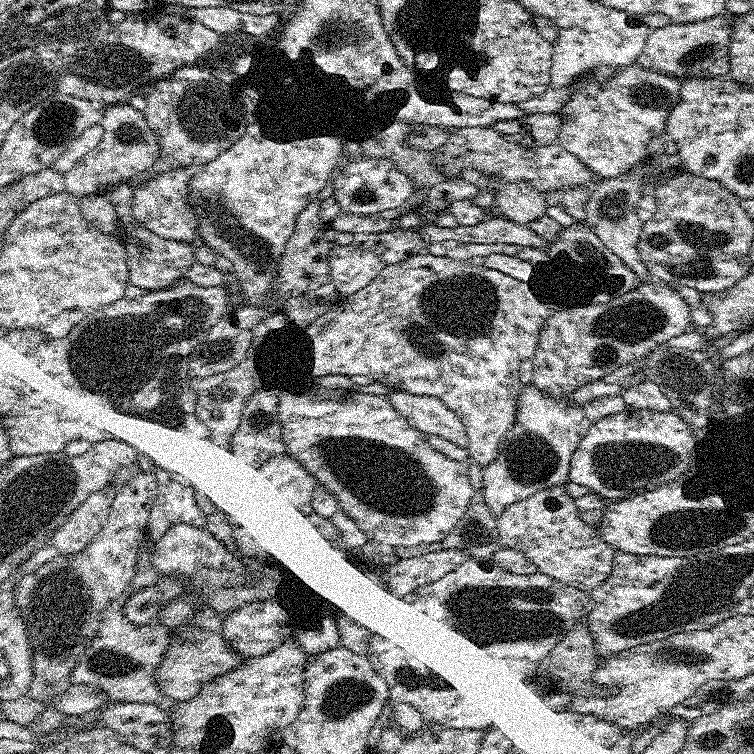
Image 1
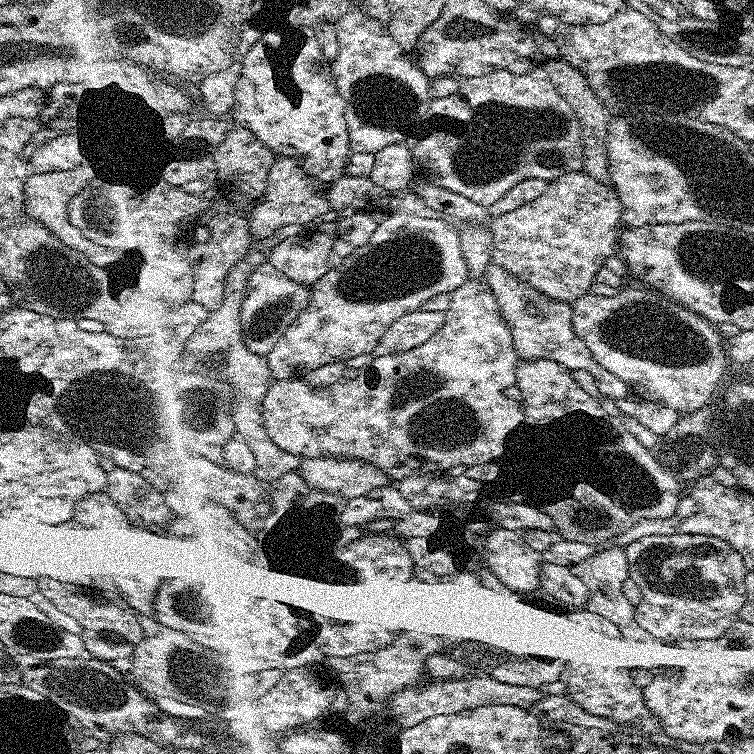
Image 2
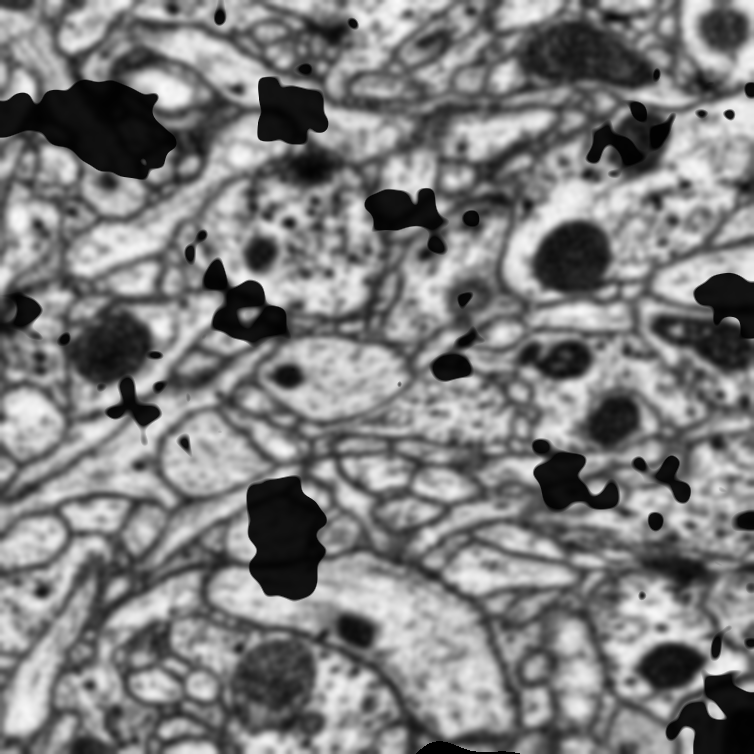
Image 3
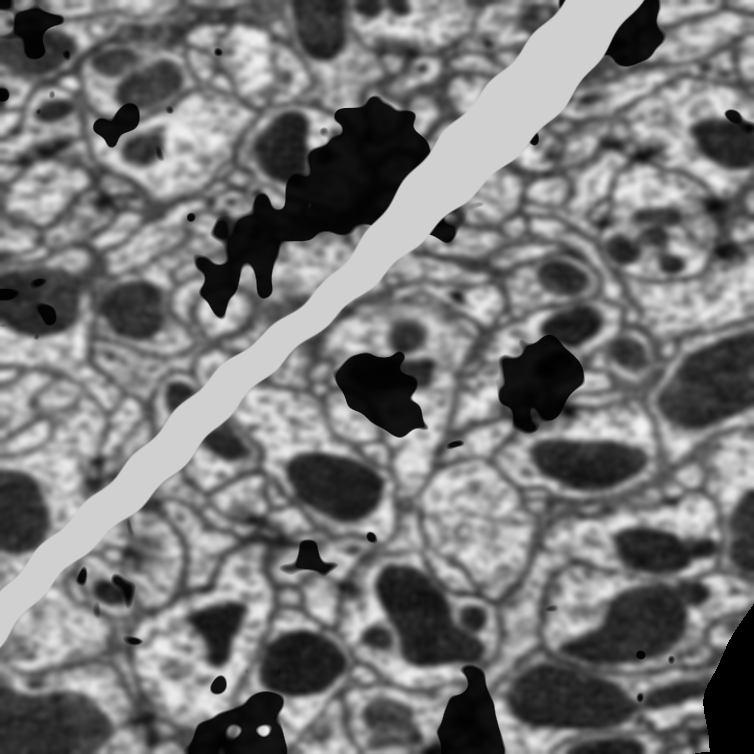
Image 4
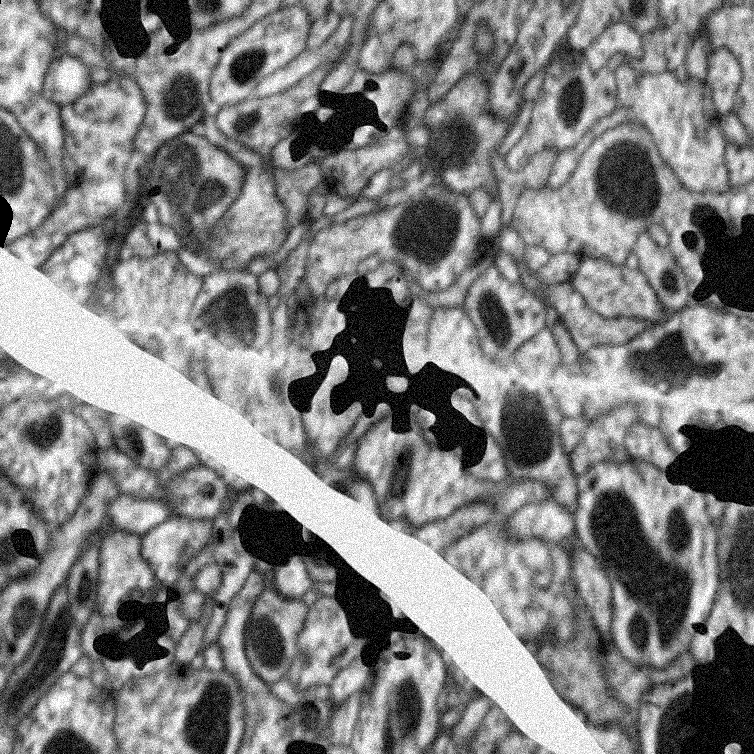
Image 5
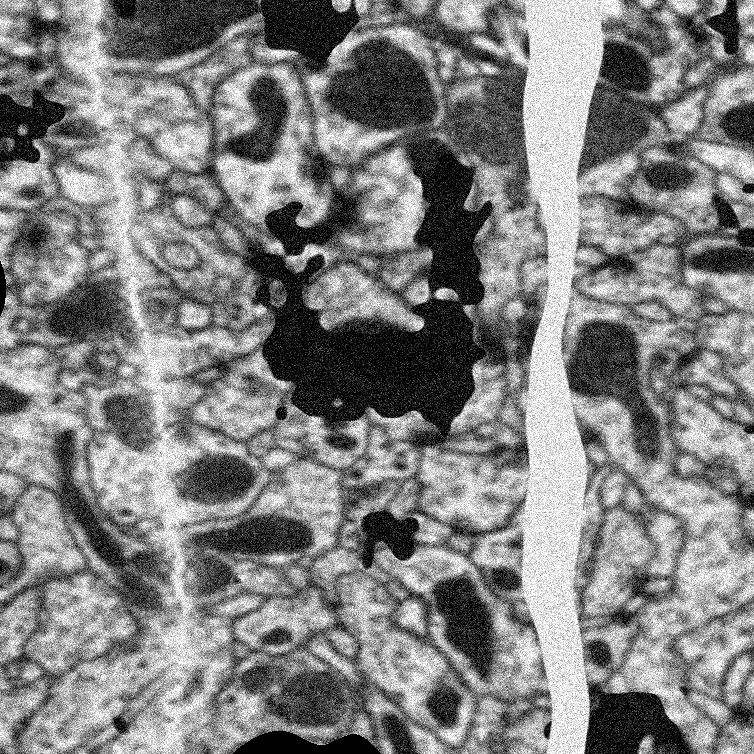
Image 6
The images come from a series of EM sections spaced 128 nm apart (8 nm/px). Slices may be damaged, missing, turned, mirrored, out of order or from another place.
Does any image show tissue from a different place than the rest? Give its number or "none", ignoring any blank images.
3

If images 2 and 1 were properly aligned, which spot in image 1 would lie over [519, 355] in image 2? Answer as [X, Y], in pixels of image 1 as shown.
[526, 409]

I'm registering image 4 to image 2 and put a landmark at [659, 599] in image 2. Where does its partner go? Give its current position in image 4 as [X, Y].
[634, 205]

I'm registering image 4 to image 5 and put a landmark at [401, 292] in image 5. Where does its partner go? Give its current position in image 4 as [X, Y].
[202, 314]

